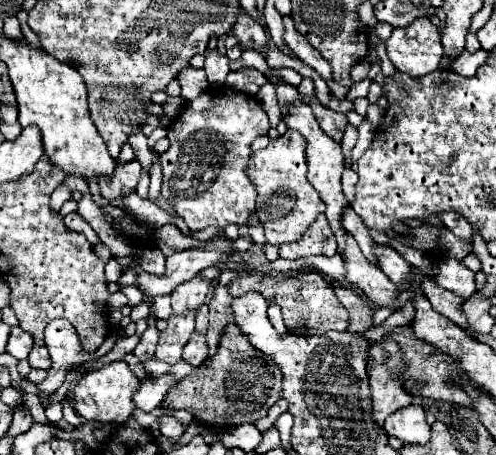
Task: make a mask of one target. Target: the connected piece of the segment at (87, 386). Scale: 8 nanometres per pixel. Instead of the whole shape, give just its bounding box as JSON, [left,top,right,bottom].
[71,361,139,423]

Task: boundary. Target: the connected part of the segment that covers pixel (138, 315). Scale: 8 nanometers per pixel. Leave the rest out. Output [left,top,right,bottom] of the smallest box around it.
[131,297,151,321]

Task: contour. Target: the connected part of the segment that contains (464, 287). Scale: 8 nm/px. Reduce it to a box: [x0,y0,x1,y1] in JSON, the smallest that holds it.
[433,259,475,297]

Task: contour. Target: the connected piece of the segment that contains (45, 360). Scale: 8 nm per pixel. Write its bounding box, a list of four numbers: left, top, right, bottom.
[29,349,51,369]

